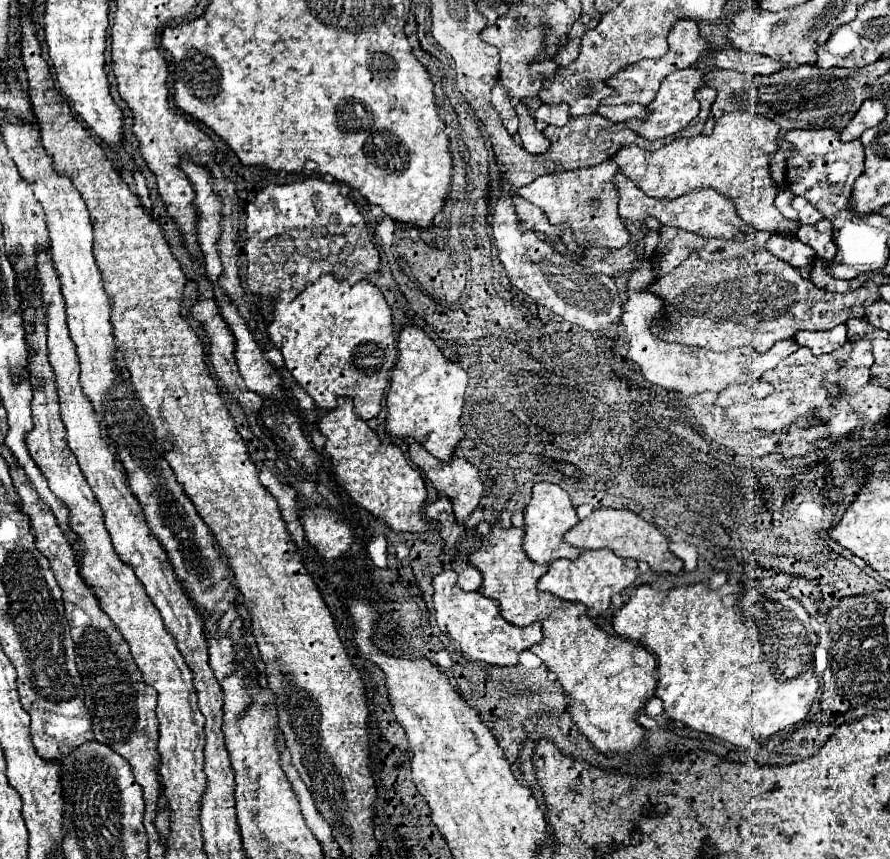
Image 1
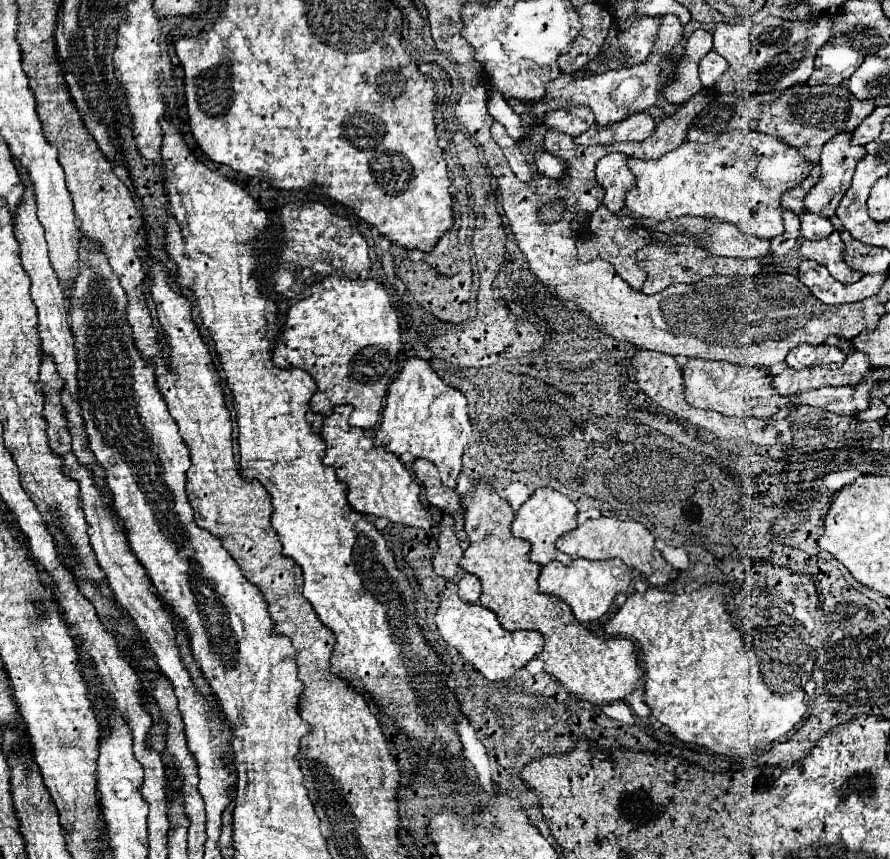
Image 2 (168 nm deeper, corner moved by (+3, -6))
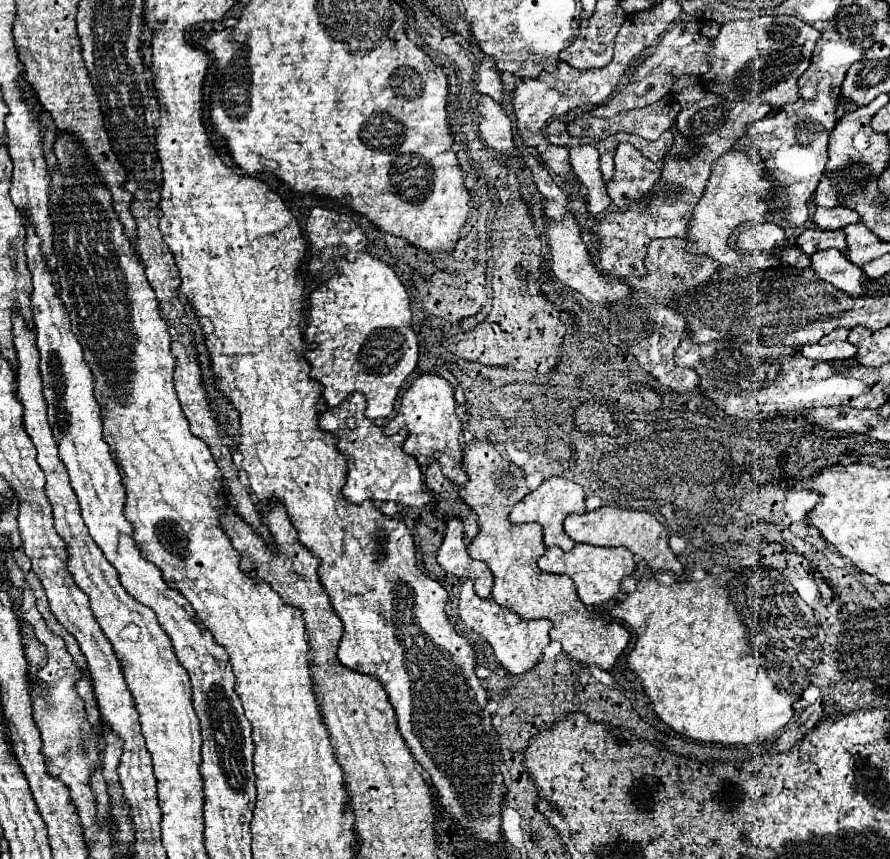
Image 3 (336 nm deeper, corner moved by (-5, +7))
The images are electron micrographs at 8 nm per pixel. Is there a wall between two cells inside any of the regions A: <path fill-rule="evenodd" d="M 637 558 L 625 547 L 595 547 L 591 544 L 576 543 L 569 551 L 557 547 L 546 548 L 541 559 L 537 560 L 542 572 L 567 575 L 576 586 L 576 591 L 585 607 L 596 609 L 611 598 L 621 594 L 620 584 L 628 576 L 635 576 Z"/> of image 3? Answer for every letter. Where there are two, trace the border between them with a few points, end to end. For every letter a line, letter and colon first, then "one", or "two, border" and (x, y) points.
A: one

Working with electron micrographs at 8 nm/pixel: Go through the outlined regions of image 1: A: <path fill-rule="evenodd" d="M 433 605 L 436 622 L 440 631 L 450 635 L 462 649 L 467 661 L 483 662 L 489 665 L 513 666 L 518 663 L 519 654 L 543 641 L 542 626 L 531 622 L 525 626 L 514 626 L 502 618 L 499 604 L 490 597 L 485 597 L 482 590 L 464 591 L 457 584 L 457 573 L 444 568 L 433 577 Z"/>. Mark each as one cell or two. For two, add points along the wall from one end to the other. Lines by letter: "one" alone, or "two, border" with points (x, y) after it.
A: one

